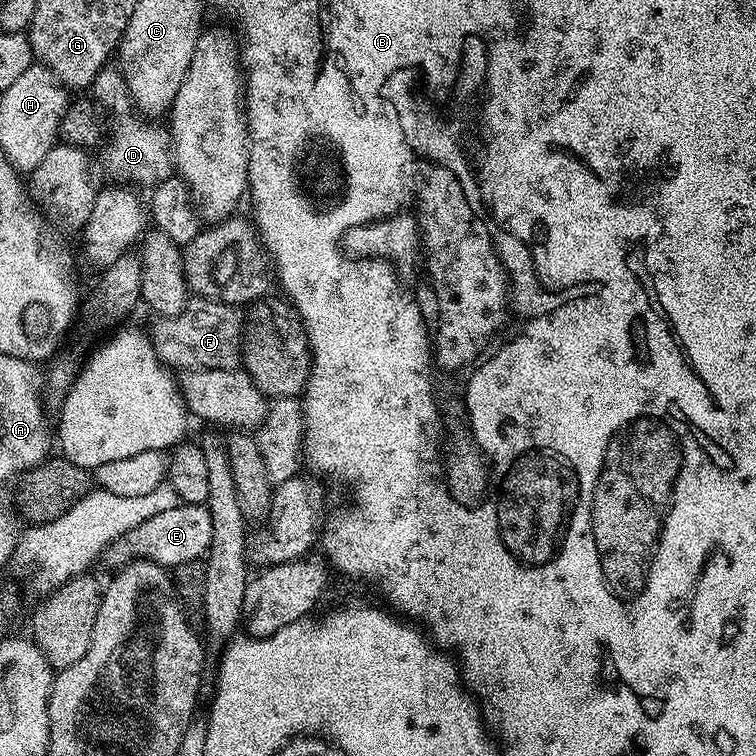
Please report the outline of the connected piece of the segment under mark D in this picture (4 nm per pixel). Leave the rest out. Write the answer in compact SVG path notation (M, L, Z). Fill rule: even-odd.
M124 112L113 114L112 120L116 125L113 128L111 125L110 135L107 137L108 145L106 140L99 149L100 160L104 163L105 170L116 179L113 181L127 182L132 186L140 186L136 184L155 186L168 179L174 172L172 134L165 125L163 128L158 124L160 122L149 122L139 115L136 116L127 116ZM111 132L112 137L110 137Z

